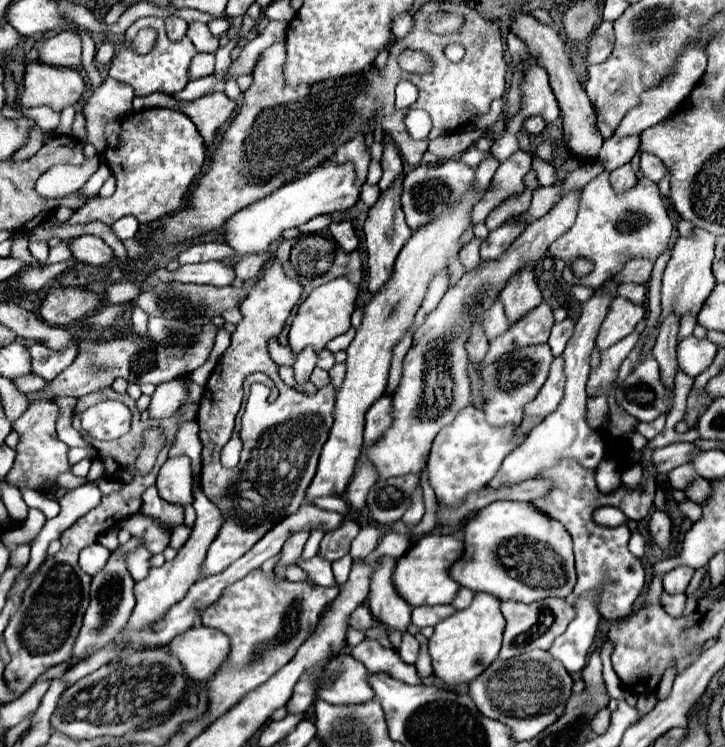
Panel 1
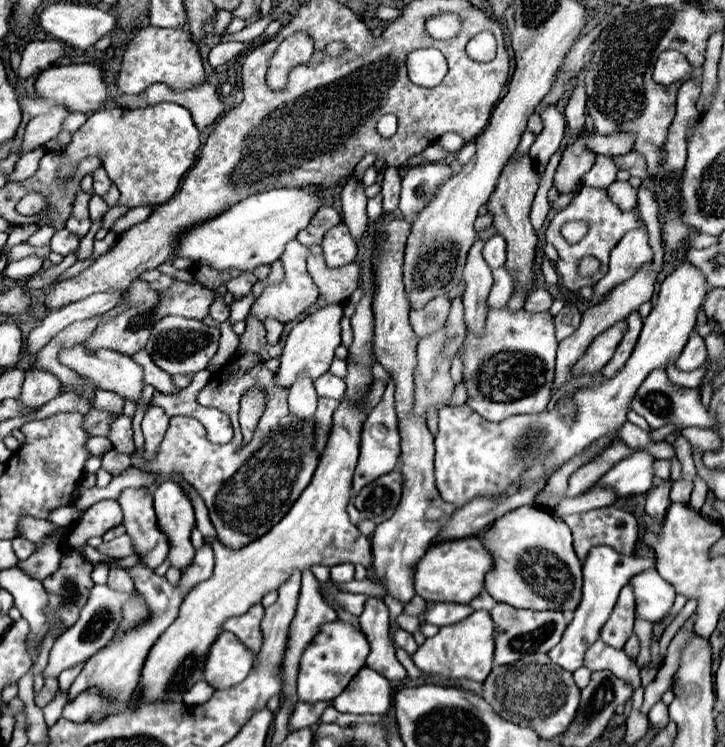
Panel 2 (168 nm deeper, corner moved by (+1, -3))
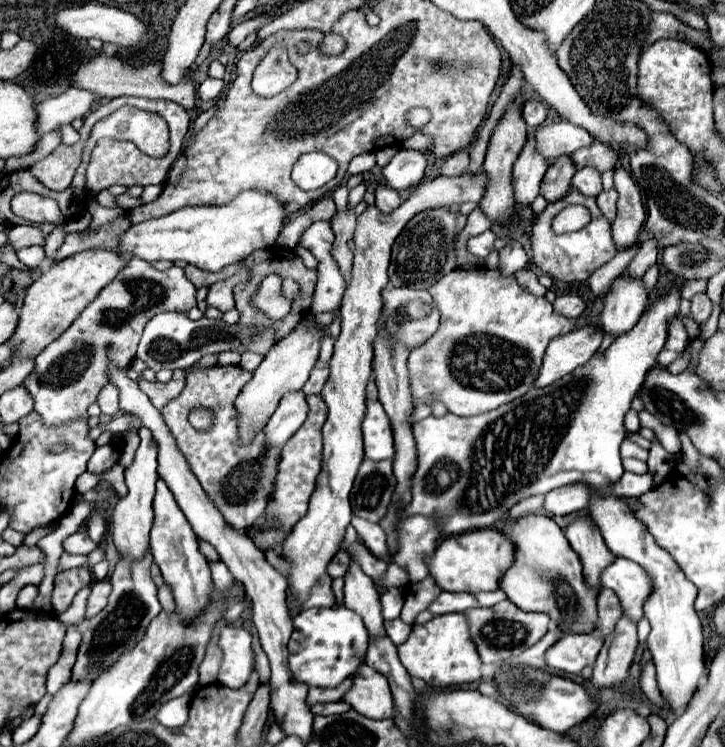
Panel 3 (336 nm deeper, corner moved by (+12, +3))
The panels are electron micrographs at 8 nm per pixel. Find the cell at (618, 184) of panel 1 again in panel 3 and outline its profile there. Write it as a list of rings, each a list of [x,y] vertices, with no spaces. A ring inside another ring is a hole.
[[[614,188],[602,190],[602,194],[598,196],[598,206],[610,222],[614,222],[614,218],[616,218],[616,200],[618,200],[618,194]]]

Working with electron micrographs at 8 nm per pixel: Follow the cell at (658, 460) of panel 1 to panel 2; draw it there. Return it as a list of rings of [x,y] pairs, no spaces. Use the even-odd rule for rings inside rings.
[[[635,452],[615,464],[607,474],[599,478],[595,486],[613,488],[617,500],[627,500],[639,494],[645,494],[653,486],[651,462],[655,458],[647,452]]]

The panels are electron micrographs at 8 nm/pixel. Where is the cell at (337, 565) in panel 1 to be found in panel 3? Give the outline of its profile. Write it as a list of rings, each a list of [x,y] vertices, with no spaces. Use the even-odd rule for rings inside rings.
[[[336,552],[336,556],[330,560],[330,564],[328,564],[328,574],[332,576],[332,578],[340,578],[340,576],[346,576],[346,572],[348,572],[348,568],[350,568],[350,556],[346,554],[346,552]]]

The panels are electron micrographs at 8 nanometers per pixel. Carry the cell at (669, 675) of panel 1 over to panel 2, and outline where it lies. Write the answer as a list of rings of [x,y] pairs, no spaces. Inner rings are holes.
[[[662,701],[657,702],[649,711],[648,718],[652,725],[664,728],[669,722],[668,706]]]

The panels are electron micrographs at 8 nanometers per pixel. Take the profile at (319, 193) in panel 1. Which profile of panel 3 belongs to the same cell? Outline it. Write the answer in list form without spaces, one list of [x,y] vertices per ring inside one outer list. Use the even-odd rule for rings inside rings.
[[[244,190],[224,206],[188,206],[162,218],[130,226],[120,240],[118,252],[126,258],[138,256],[146,262],[184,260],[200,270],[218,272],[228,264],[246,260],[256,250],[274,246],[282,232],[284,216],[284,208],[276,202],[274,194],[266,190]]]

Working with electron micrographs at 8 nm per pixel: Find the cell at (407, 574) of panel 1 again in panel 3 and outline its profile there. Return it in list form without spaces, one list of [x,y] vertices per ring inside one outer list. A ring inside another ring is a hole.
[[[494,528],[470,530],[468,534],[456,534],[452,538],[442,538],[432,556],[426,558],[426,566],[436,586],[446,592],[480,592],[496,590],[500,576],[508,570],[514,558],[514,544]]]

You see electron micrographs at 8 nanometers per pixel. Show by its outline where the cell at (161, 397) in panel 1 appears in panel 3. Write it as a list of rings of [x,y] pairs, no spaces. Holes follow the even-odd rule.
[[[144,426],[138,430],[140,434],[140,446],[136,450],[134,462],[126,468],[126,486],[128,486],[128,494],[124,498],[120,498],[114,506],[112,512],[112,524],[114,524],[114,544],[120,552],[120,556],[128,556],[132,554],[132,558],[142,558],[144,552],[148,550],[148,532],[152,528],[152,498],[154,498],[154,484],[158,480],[156,474],[156,444],[152,440],[150,430],[146,430]]]

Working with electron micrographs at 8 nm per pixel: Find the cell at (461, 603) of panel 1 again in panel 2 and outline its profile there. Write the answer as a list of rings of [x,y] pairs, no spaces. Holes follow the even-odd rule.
[[[481,592],[479,598],[471,600],[471,606],[473,606],[475,610],[491,610],[495,604],[497,604],[497,600],[495,600],[493,596],[489,596],[487,592]]]

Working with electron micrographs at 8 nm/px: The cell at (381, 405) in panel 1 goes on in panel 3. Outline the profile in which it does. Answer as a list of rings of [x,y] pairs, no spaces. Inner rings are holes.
[[[366,400],[366,418],[362,422],[364,434],[364,458],[366,460],[386,460],[394,456],[392,428],[386,418],[386,412],[378,400]]]

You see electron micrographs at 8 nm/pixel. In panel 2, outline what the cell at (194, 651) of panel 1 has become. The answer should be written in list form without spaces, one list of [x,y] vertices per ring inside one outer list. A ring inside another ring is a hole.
[[[223,632],[207,656],[205,680],[217,688],[231,688],[243,682],[253,668],[255,654],[231,632]]]

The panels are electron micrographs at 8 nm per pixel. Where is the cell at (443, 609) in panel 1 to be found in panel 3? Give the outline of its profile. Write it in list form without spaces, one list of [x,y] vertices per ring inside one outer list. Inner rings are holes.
[[[442,592],[432,604],[430,604],[430,612],[434,616],[438,614],[450,614],[450,612],[466,612],[468,608],[476,608],[478,602],[472,594],[466,592]]]

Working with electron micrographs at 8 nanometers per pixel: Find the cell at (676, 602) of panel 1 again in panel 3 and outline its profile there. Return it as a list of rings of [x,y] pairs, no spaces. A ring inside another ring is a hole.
[[[616,558],[602,572],[602,586],[614,590],[622,602],[622,610],[630,622],[638,622],[644,616],[644,602],[652,594],[652,578],[636,562]]]

